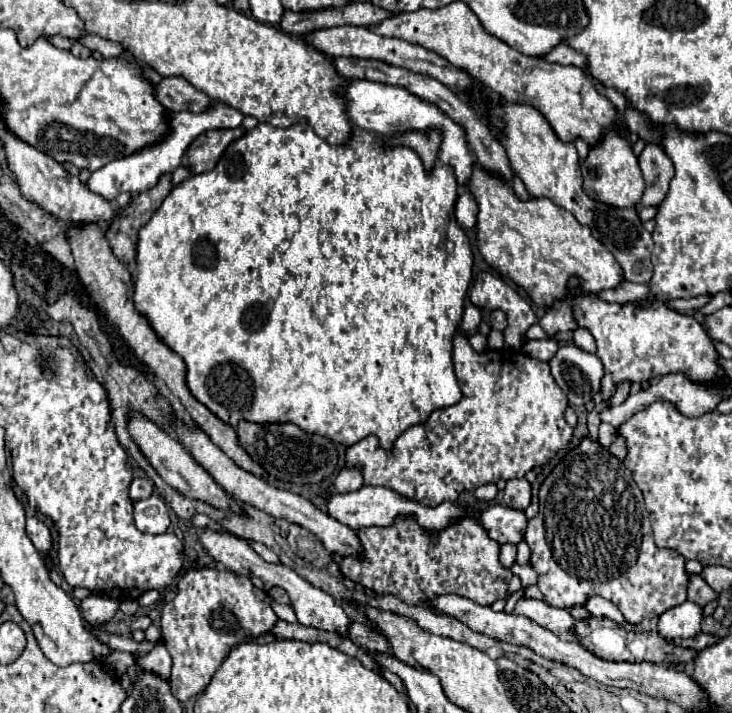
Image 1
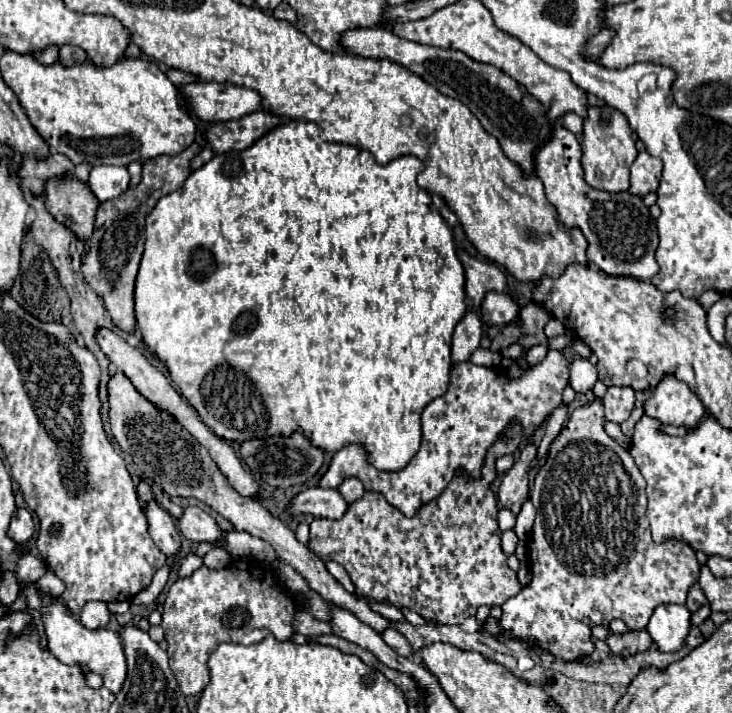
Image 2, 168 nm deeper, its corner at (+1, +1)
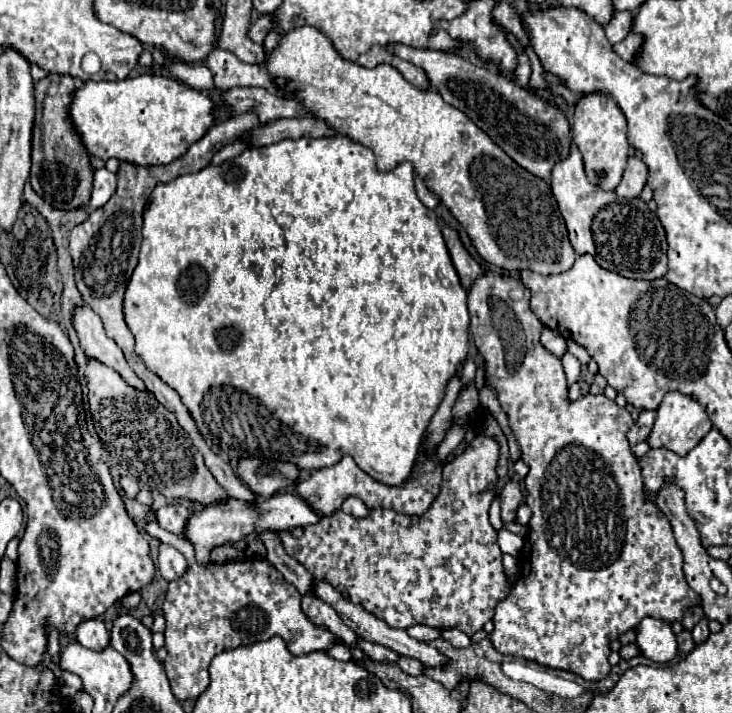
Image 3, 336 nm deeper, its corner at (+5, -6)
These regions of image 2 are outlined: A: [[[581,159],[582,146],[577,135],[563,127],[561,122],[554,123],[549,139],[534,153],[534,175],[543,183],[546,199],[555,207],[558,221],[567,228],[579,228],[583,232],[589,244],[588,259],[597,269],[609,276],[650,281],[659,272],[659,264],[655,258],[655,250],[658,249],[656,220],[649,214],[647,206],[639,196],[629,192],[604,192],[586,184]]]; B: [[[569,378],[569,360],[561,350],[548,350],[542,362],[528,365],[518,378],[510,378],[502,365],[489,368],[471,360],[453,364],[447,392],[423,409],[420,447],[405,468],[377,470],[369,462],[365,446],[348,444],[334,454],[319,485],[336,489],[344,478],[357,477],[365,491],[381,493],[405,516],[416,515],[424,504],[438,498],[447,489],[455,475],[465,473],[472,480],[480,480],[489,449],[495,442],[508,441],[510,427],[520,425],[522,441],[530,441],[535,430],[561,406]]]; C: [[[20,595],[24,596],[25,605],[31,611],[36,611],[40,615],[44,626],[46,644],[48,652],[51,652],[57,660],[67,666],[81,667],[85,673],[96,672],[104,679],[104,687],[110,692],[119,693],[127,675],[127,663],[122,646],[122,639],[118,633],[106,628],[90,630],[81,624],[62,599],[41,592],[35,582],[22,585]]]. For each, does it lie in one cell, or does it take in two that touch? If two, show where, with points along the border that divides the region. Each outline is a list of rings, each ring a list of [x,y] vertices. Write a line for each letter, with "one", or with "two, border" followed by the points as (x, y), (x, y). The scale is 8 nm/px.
A: one
B: one
C: one

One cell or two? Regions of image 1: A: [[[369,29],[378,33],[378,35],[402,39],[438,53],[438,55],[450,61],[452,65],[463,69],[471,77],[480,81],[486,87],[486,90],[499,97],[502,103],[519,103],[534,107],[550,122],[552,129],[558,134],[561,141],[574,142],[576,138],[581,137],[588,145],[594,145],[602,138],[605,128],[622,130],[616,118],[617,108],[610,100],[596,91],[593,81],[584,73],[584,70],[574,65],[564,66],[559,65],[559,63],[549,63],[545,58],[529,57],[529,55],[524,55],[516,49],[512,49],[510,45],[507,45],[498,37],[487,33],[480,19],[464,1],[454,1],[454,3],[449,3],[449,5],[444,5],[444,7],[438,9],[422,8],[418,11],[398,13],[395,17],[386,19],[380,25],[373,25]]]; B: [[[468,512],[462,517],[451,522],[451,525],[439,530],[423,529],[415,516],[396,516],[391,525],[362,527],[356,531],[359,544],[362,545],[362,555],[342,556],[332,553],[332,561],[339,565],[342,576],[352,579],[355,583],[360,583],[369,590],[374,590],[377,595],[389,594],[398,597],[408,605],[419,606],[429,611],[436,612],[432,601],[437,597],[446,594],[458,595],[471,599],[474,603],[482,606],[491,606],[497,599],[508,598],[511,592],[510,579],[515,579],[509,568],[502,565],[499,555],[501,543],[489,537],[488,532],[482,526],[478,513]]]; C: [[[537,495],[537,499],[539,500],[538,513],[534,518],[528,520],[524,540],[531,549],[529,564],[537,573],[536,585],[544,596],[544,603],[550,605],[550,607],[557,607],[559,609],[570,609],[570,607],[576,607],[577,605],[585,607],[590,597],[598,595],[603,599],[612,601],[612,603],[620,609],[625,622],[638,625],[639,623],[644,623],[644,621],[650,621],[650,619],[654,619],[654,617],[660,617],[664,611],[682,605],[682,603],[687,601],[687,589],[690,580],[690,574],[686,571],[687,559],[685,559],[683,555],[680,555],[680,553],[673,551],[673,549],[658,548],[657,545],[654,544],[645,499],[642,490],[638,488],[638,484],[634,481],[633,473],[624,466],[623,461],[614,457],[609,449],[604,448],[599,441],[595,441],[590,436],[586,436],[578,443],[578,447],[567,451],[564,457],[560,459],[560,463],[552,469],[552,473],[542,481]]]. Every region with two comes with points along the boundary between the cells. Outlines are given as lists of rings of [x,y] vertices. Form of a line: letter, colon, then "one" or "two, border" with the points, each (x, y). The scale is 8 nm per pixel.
A: one
B: one
C: one

